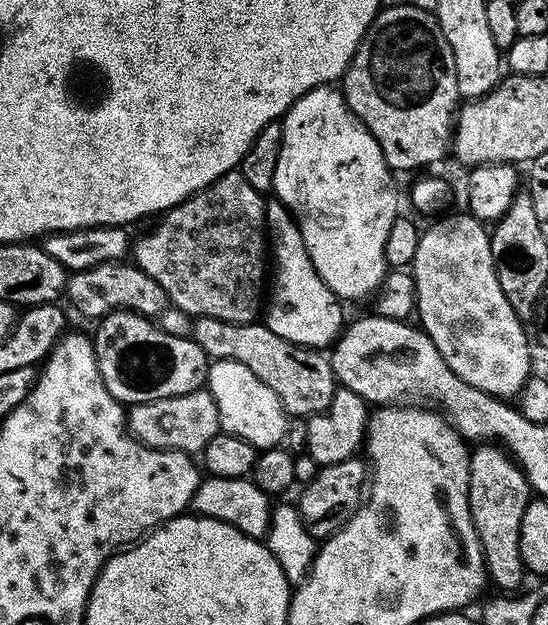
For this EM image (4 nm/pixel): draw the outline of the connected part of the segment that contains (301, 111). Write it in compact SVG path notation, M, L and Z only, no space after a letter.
M331 85L314 88L310 92L303 94L284 113L282 119L282 148L278 152L278 168L274 168L272 190L279 202L292 213L293 220L298 224L298 228L302 232L302 240L306 240L306 252L310 252L310 260L314 260L314 268L318 272L318 276L322 276L324 283L341 300L364 298L368 293L371 295L373 292L379 291L384 282L384 275L389 273L390 267L386 257L388 237L392 231L394 220L398 216L399 210L396 209L400 206L399 200L396 199L396 186L392 183L392 178L394 178L393 171L388 169L386 160L382 156L382 148L378 148L378 140L374 140L374 136L365 128L362 120L358 120L358 116L354 116L354 112L346 104L343 93L339 89L333 88Z

